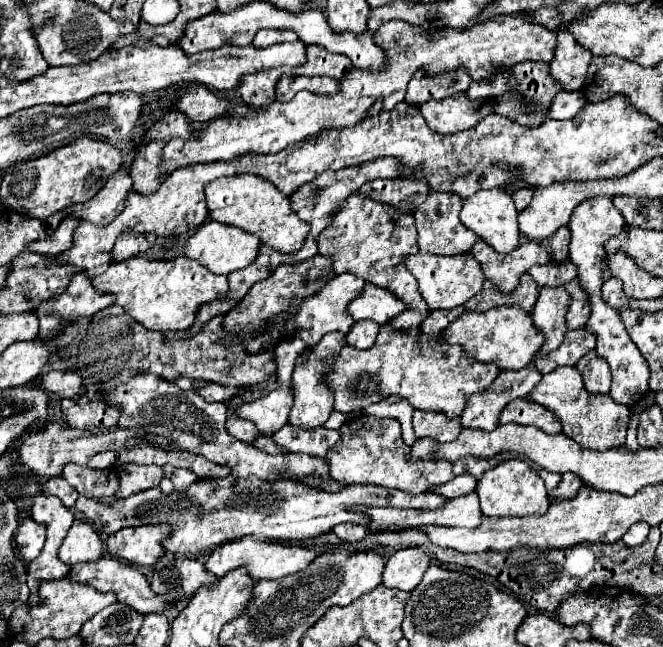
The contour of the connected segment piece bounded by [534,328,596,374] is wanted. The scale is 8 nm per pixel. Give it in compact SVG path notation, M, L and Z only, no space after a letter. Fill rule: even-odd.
M584 328L568 330L564 342L552 350L548 356L536 358L536 368L542 374L552 372L556 366L574 366L584 354L588 354L596 346L596 336L588 334Z

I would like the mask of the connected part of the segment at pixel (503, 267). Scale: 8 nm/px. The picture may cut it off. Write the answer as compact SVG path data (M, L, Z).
M482 240L472 246L470 254L480 262L484 276L496 284L504 294L510 294L520 284L520 276L534 264L546 264L550 260L548 250L538 242L526 242L512 250L512 254L500 254Z

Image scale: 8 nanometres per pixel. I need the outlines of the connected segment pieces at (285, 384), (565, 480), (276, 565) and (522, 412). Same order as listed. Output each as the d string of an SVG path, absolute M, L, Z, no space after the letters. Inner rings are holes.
M282 362L278 364L278 368L280 368L280 376L278 376L276 390L272 390L264 398L258 398L250 404L240 404L236 408L228 406L230 414L236 414L238 418L248 418L250 422L256 424L256 428L264 436L272 436L276 430L288 424L288 414L292 410L290 378L292 378L294 366L290 366L290 362Z
M568 472L562 476L562 482L558 484L558 488L550 492L550 498L562 498L562 500L574 498L582 486L584 486L584 482L580 482L580 478L576 478L576 474Z
M242 538L236 542L228 542L220 548L216 548L210 558L206 560L206 570L216 574L218 578L228 574L230 570L236 568L246 568L248 574L254 580L280 580L284 576L296 574L304 570L314 558L318 556L316 550L304 548L304 546L288 546L288 544L276 544L276 542L264 542L264 540L254 540L254 538Z
M518 398L512 400L500 414L500 424L524 424L524 426L536 426L544 430L546 434L560 434L562 432L562 422L552 414L548 408L528 400L528 398Z

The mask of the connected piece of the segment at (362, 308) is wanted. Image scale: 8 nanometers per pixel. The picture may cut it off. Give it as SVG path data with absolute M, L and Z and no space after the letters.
M370 282L364 284L364 294L360 294L360 298L354 298L348 304L348 314L354 320L368 318L378 324L384 324L386 320L394 318L402 310L406 310L406 304L402 300L398 300L388 290Z

